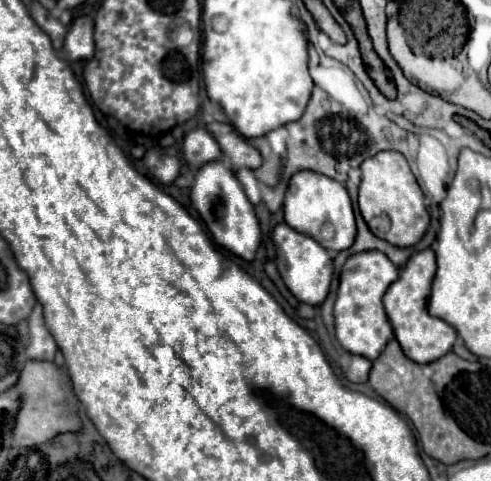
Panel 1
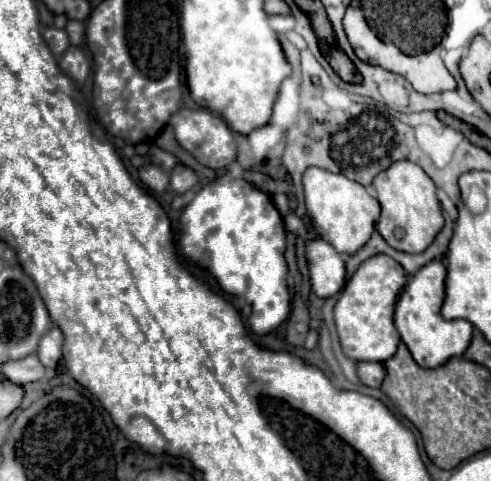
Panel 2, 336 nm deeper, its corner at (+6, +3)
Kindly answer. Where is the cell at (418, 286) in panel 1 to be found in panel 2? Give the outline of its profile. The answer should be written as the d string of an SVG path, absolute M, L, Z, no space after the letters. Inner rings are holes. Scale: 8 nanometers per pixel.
M433 259L427 265L423 265L415 275L409 277L407 285L403 287L395 303L395 327L401 335L401 341L411 351L413 359L421 367L429 369L447 363L451 357L461 357L471 341L473 331L473 325L469 321L443 319L441 315L441 303L445 299L443 285L445 285L445 265L441 259Z

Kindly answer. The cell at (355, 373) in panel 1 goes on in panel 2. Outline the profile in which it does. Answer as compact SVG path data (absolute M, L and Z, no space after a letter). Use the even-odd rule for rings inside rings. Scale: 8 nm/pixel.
M359 361L359 363L357 363L357 375L359 375L359 379L361 379L363 385L381 387L383 377L385 377L385 369L383 369L383 363Z

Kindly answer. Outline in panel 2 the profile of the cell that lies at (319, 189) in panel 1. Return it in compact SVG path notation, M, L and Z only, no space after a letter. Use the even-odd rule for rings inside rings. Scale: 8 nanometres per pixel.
M309 167L303 173L303 193L307 215L319 229L319 237L333 245L339 253L353 255L361 249L361 245L365 245L369 233L375 231L375 221L381 211L379 201L363 185L349 181L345 175L329 173L321 167Z

